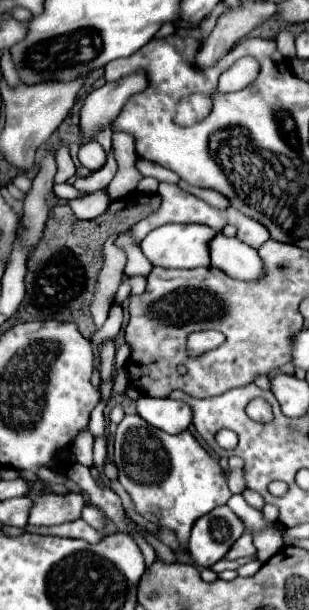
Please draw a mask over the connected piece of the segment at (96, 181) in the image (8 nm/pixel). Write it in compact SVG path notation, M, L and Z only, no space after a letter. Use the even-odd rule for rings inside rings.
M110 152L106 164L104 164L100 170L96 170L96 172L92 172L92 174L88 174L88 176L76 180L74 186L80 188L80 190L86 190L86 192L94 192L94 190L106 188L106 186L110 184L110 180L112 180L114 174L116 174L116 162L114 162L112 152Z

